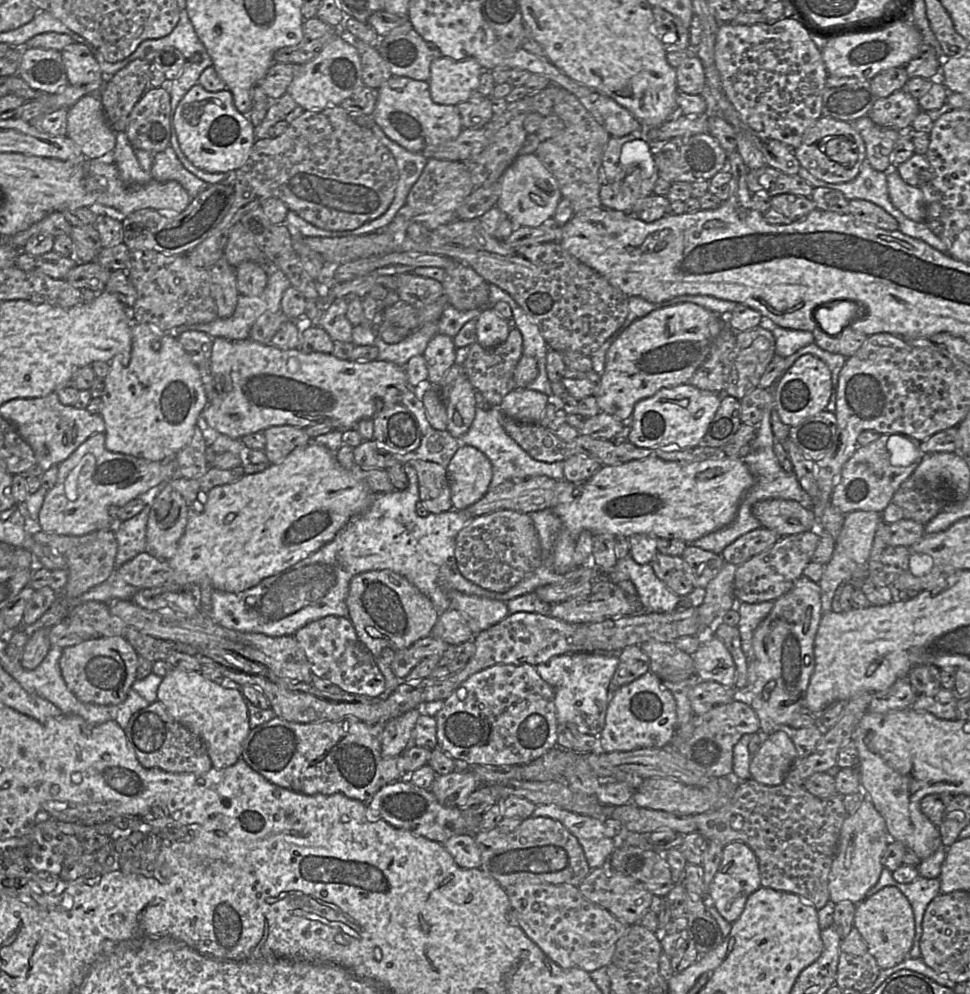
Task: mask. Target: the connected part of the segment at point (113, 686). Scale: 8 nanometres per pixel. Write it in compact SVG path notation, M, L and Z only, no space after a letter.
M121 636L99 637L63 648L61 673L67 687L81 700L93 704L122 703L137 679L138 657L133 646Z

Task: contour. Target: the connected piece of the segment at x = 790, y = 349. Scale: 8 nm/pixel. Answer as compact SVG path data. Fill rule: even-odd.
M762 316L760 326L772 331L776 340L775 354L783 358L814 342L814 335L811 331L782 327L776 325L768 317Z

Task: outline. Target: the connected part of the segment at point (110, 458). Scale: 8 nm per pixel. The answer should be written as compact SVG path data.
M104 433L93 434L59 464L57 482L45 495L38 524L46 533L68 536L83 536L103 529L114 531L121 507L178 477L176 456L149 461L111 452L106 448Z

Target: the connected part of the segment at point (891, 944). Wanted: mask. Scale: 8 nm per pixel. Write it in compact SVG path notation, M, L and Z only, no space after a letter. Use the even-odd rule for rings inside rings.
M886 886L856 905L853 926L867 944L880 969L890 968L909 956L915 936L912 907L895 886Z

